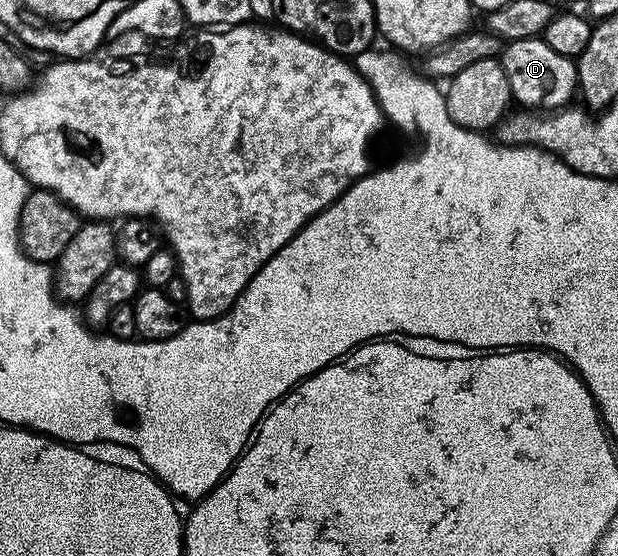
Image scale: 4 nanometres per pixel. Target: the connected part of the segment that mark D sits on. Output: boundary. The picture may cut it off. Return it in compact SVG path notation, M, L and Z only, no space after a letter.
M542 37L513 40L506 43L501 50L501 61L505 76L509 80L512 99L520 107L530 108L536 112L558 110L570 103L577 94L578 72L572 59L553 52Z

